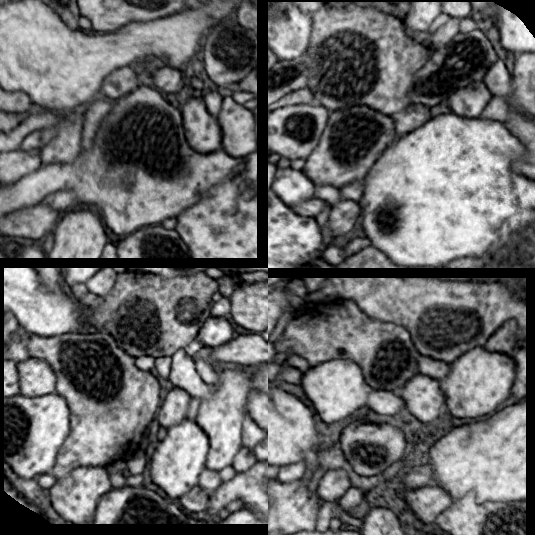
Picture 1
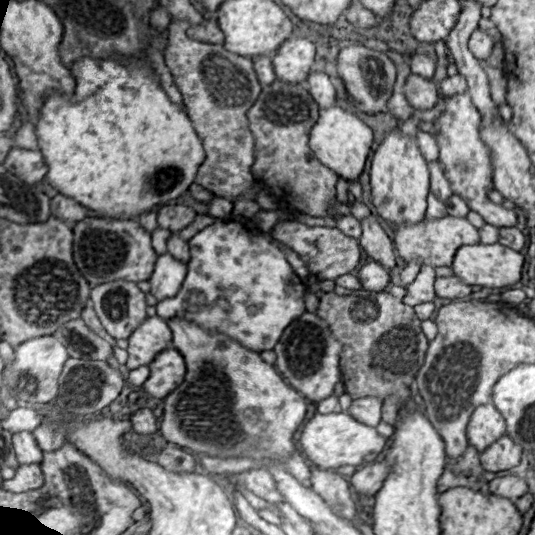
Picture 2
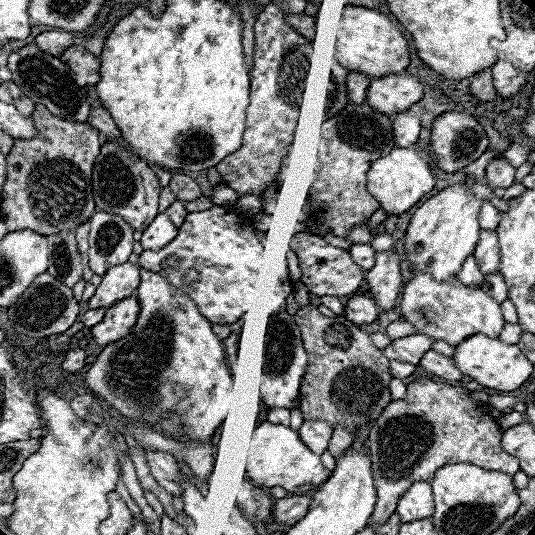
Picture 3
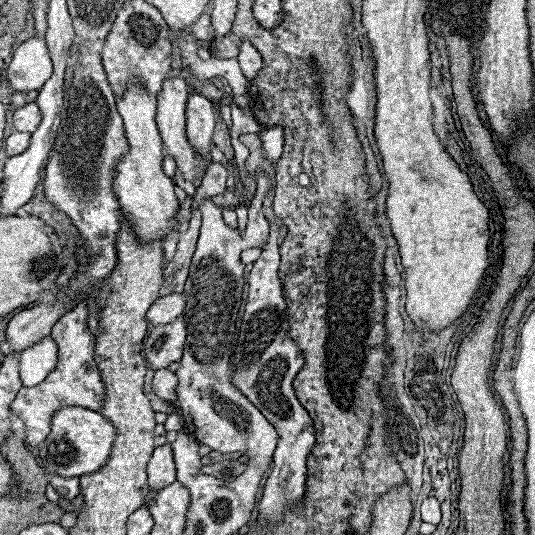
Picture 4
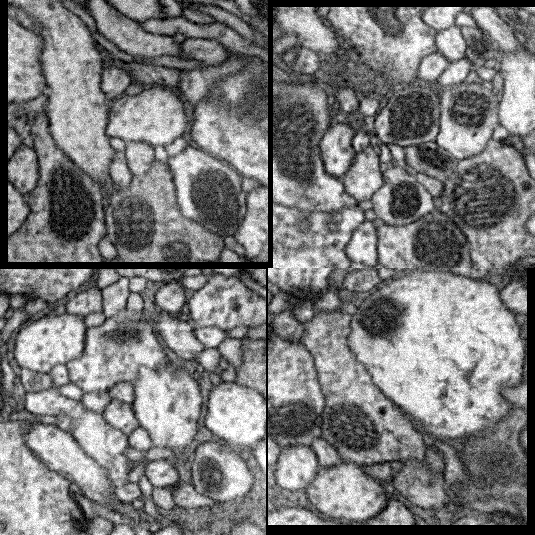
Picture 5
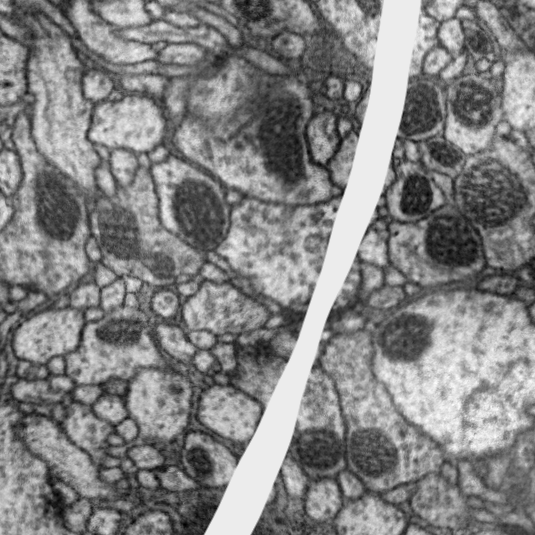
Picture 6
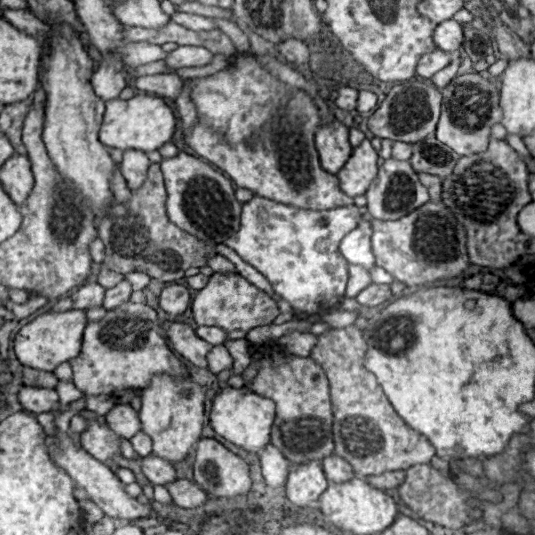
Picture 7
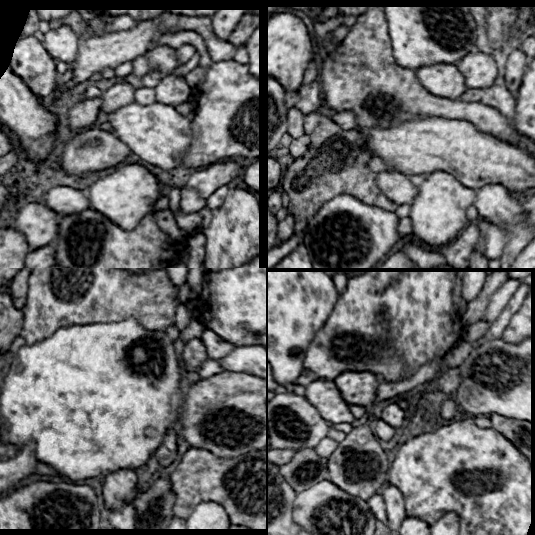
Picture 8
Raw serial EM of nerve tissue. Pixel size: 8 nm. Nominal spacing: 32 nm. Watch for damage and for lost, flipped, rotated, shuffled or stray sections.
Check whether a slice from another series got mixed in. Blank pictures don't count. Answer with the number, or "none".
4

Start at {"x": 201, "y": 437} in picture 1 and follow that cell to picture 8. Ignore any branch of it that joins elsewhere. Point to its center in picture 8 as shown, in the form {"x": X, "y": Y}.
{"x": 284, "y": 47}

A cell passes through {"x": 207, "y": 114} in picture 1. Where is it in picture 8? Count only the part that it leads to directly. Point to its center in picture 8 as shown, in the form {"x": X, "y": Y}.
{"x": 361, "y": 389}

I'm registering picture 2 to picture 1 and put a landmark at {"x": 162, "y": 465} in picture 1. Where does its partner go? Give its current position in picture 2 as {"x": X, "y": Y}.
{"x": 500, "y": 276}

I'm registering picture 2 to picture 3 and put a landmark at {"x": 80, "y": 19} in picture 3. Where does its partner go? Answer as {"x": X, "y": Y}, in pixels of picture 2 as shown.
{"x": 6, "y": 122}

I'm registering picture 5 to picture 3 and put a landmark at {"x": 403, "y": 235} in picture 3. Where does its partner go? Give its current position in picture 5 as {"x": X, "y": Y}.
{"x": 195, "y": 374}

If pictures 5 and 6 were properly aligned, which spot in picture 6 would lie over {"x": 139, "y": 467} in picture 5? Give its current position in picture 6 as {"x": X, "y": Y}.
{"x": 124, "y": 452}

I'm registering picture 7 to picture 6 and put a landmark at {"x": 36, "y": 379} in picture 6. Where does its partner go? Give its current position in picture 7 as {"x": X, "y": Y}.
{"x": 44, "y": 387}

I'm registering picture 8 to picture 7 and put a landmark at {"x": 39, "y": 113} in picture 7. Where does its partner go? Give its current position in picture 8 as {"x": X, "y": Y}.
{"x": 493, "y": 126}

